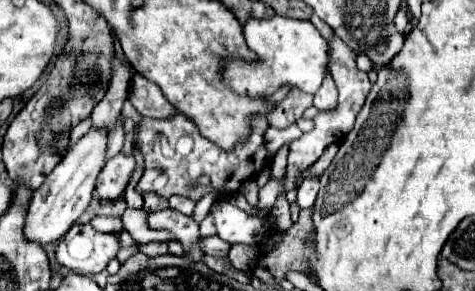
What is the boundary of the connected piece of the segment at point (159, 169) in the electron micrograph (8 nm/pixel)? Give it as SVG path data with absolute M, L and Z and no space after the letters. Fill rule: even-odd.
M175 112L171 118L141 118L137 130L137 146L145 158L145 172L137 182L137 192L155 192L161 198L169 198L173 194L187 196L191 200L199 200L209 188L215 188L217 194L233 194L239 190L241 182L247 178L257 178L265 164L271 162L273 154L269 154L263 146L263 134L267 130L267 118L255 114L251 118L249 136L235 144L231 150L223 150L211 140L203 138L195 122L181 112ZM201 176L209 176L209 186L199 186L197 180Z

